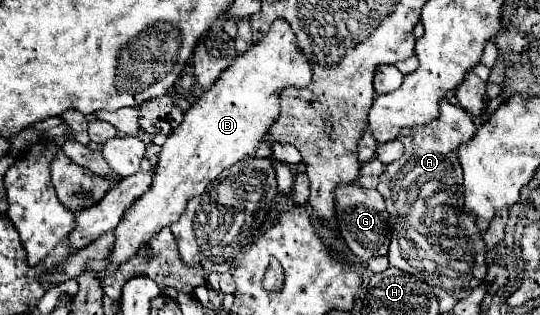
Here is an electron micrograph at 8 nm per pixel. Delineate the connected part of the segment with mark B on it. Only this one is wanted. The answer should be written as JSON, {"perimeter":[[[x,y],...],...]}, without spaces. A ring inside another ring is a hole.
{"perimeter":[[[275,20],[271,30],[261,38],[261,44],[251,46],[235,58],[215,84],[185,112],[181,126],[167,136],[159,162],[153,166],[151,188],[123,214],[107,256],[107,266],[97,274],[99,282],[111,276],[123,262],[137,256],[137,252],[153,240],[161,228],[177,222],[185,212],[187,202],[201,196],[207,184],[215,180],[221,170],[233,166],[245,156],[251,156],[279,116],[279,90],[285,86],[301,88],[307,86],[309,80],[311,66],[299,52],[291,26],[285,20]]]}

